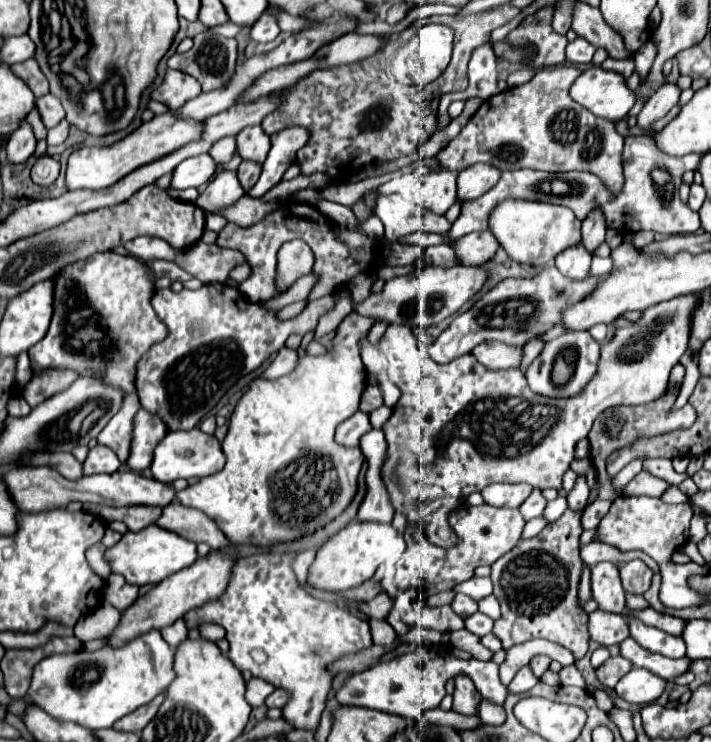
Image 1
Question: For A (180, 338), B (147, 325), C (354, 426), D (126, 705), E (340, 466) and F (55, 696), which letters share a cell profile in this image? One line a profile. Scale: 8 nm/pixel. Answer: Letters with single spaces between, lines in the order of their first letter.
A
B
C
D F
E

